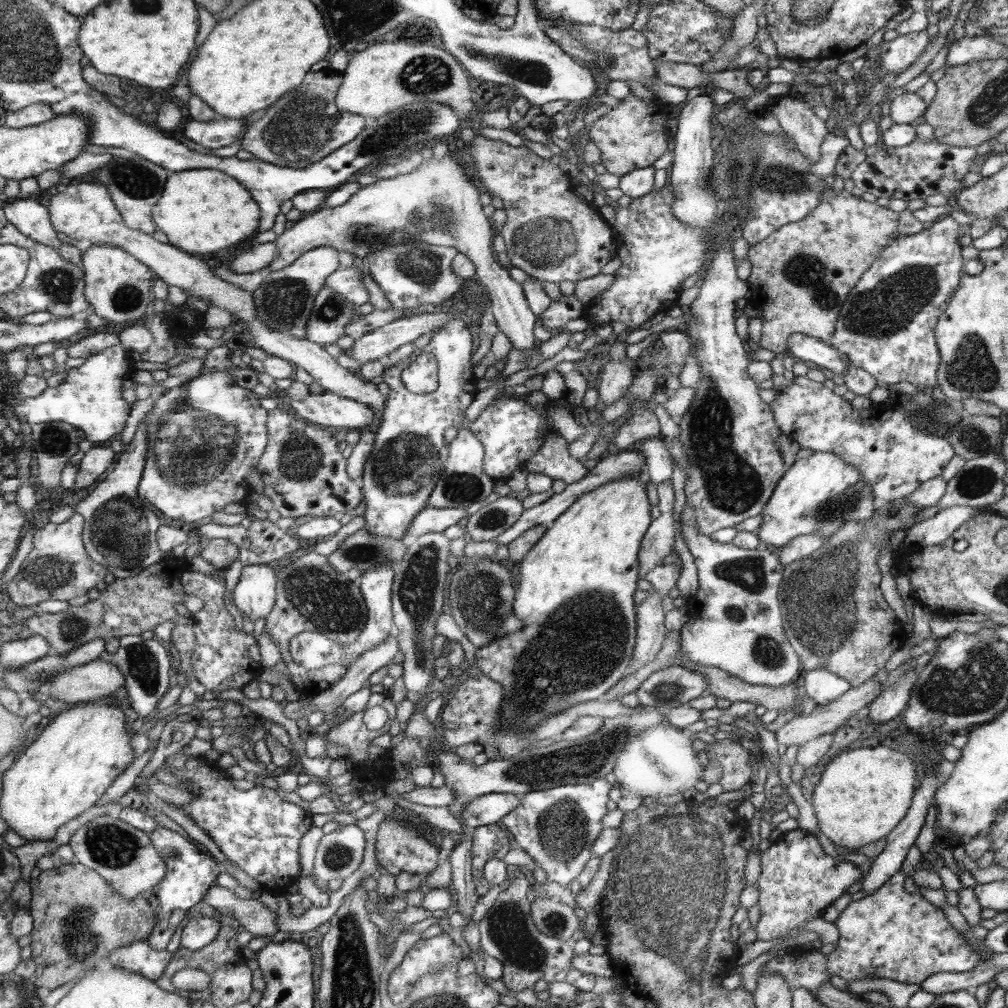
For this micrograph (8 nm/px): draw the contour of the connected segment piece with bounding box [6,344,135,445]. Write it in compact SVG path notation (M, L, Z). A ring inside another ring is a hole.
M121 344L106 348L98 354L86 358L85 363L78 368L68 368L68 373L64 377L63 383L56 387L46 387L40 396L34 398L23 398L22 400L14 400L13 398L7 403L8 408L13 408L16 416L29 422L30 425L46 424L50 422L66 422L76 429L82 430L88 441L97 445L103 445L105 442L111 441L116 434L120 434L127 426L127 420L132 411L132 406L122 398L122 382L131 379L135 371L133 362L128 357L127 351Z

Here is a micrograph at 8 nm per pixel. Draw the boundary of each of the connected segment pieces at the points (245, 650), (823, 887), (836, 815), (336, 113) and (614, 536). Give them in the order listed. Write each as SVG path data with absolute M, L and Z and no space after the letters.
M189 568L182 571L182 584L188 595L203 600L204 606L198 612L191 613L193 632L197 640L191 663L195 677L204 686L207 694L217 697L224 690L244 690L246 685L256 683L263 672L260 663L258 641L243 629L238 630L234 618L224 604L225 578L216 574L206 576L202 572L193 572Z
M800 828L783 833L780 841L760 852L760 856L758 941L784 937L793 928L804 925L804 921L822 916L824 910L846 893L852 884L856 884L863 873L851 861L832 858L816 836Z
M880 742L868 743L865 747L842 750L830 760L821 775L820 782L812 793L812 805L818 819L818 826L836 847L842 851L855 852L868 843L886 838L890 830L895 830L911 806L916 792L916 764L902 754L902 751L886 747Z
M335 69L310 71L299 87L268 107L260 119L247 125L241 137L241 147L258 160L304 168L352 142L367 126L367 119L356 113L344 112L334 104L342 84L343 73Z
M635 474L635 476L624 476L616 478L611 482L606 482L602 486L598 486L595 490L580 496L556 521L549 526L548 536L544 535L527 556L516 565L518 572L517 580L520 585L517 587L514 607L516 615L520 616L524 627L518 632L512 632L507 636L502 636L498 640L492 640L492 643L484 648L476 650L476 667L480 669L480 674L491 677L492 680L498 681L504 687L504 703L503 716L501 718L501 726L506 729L514 729L518 733L518 740L524 739L526 729L532 728L538 722L553 716L556 712L561 712L565 708L572 707L576 703L596 700L600 698L604 692L610 691L610 688L616 686L616 683L624 676L624 670L630 664L632 658L632 648L634 648L634 638L636 638L636 624L634 624L634 610L637 604L634 604L634 592L636 588L636 580L638 580L638 570L640 570L640 562L638 560L638 550L640 550L640 541L644 532L648 530L652 516L650 516L650 502L646 496L646 480L642 480L642 476L647 474Z

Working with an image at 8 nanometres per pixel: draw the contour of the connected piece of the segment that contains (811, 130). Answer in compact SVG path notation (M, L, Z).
M772 97L771 107L784 132L794 140L795 148L804 153L812 164L818 162L821 156L820 146L828 133L826 122L818 118L802 97Z

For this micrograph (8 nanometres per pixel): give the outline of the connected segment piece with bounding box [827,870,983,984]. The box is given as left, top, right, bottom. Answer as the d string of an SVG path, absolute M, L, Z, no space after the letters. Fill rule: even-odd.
M898 871L880 888L866 895L860 900L852 901L834 922L840 932L840 939L836 950L827 956L827 970L850 981L850 979L866 979L870 974L888 980L904 982L905 984L921 984L929 977L940 972L964 973L973 970L983 958L973 952L971 945L958 934L950 922L946 920L944 912L924 900L918 890L914 894L902 888L904 871Z

